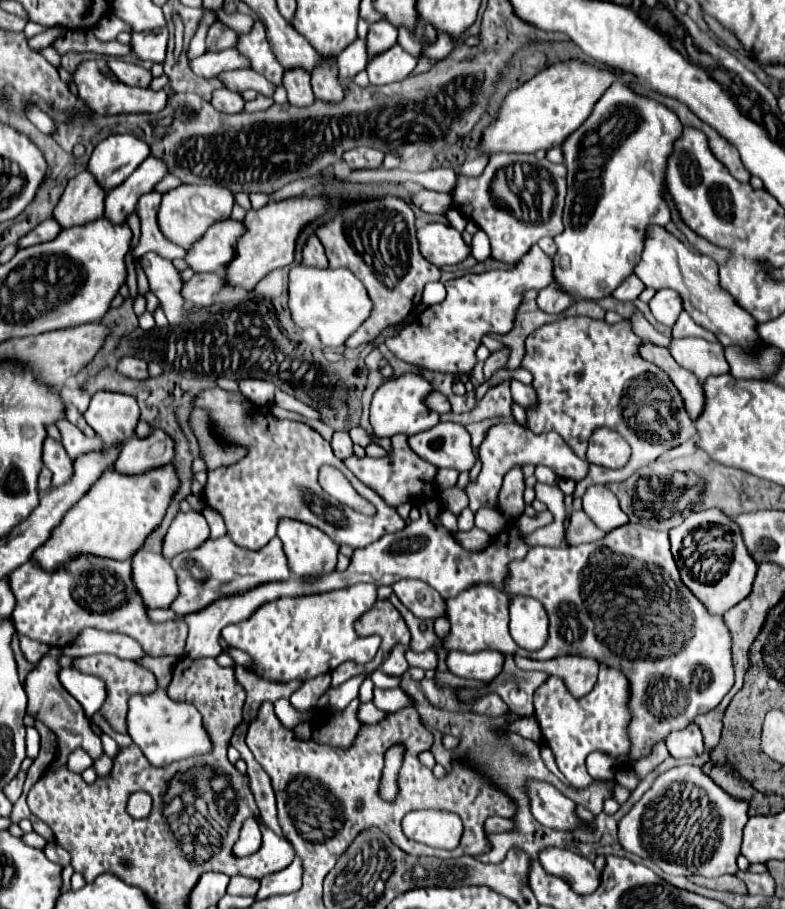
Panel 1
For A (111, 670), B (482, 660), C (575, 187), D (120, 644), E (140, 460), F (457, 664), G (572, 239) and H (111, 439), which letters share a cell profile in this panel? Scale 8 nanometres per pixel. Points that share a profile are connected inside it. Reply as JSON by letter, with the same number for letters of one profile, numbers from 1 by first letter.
{"A":1,"B":2,"C":3,"D":4,"E":5,"F":2,"G":3,"H":6}

